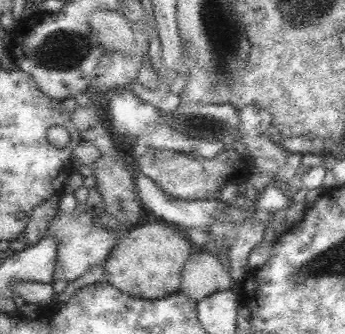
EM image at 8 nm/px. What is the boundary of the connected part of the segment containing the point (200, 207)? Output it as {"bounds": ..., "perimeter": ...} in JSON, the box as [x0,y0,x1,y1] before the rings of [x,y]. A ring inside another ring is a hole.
{"bounds":[134,170,228,229],"perimeter":[[[139,170],[134,172],[135,190],[144,209],[152,211],[159,221],[172,224],[177,229],[207,229],[213,222],[214,214],[228,203],[214,199],[177,199],[164,193],[160,186]]]}

